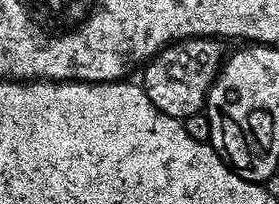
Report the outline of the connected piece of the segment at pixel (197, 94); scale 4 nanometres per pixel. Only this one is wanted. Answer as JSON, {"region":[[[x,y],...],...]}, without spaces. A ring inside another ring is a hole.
{"region":[[[189,37],[187,41],[175,41],[160,50],[141,70],[140,84],[148,99],[152,99],[164,115],[179,119],[199,116],[206,108],[206,96],[222,67],[222,45],[221,40],[213,37]]]}

